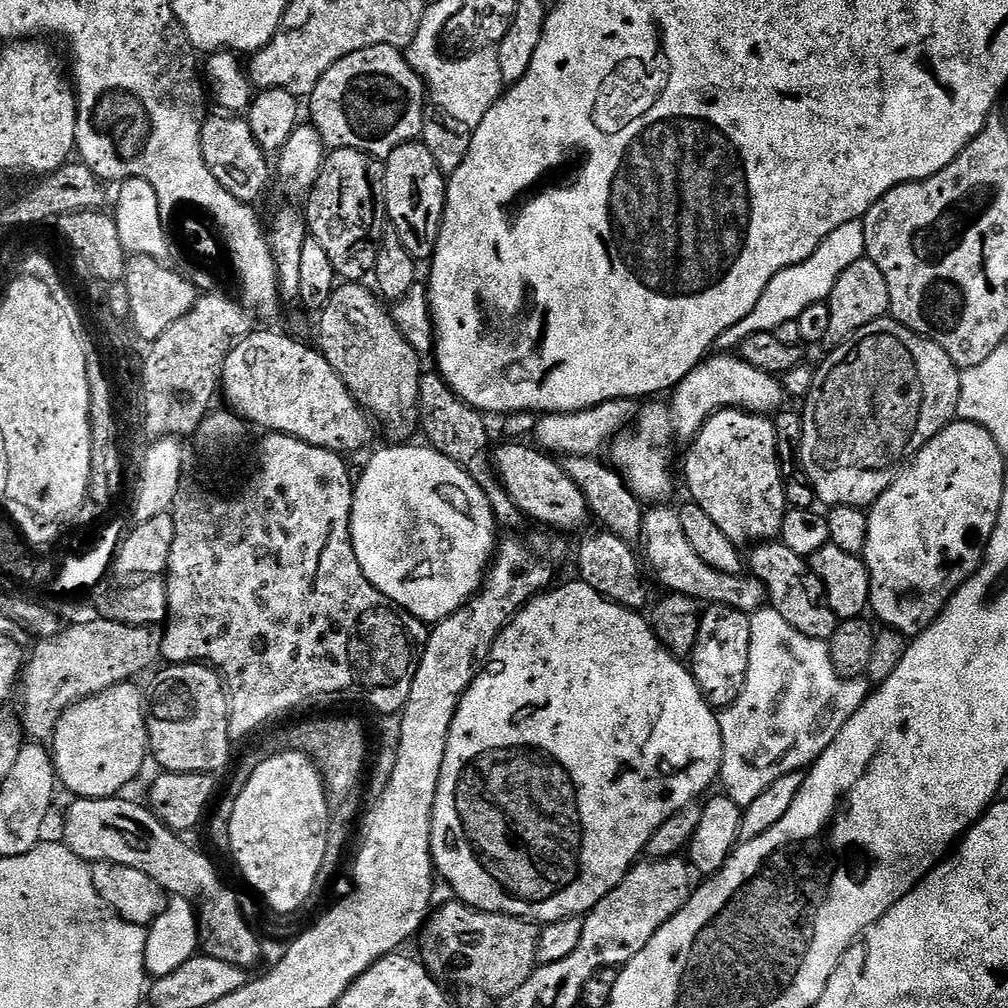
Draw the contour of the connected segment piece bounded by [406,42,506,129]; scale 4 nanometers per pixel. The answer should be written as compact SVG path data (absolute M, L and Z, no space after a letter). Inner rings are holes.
M416 42L408 45L408 64L424 81L431 103L450 114L450 118L458 118L458 122L462 122L467 128L477 128L490 106L500 99L506 88L495 51L476 50L464 54L464 64L444 64L444 60L439 60L430 46L419 48L418 45Z

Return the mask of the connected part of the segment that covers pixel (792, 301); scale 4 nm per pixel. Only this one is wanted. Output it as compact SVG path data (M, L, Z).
M851 220L838 226L838 230L831 232L820 243L818 250L814 250L814 254L810 254L802 262L774 274L774 278L766 286L762 298L758 298L754 310L750 310L750 314L746 314L746 318L742 318L742 322L734 322L734 326L726 329L716 340L715 347L720 350L735 349L740 341L745 340L750 334L772 333L782 322L799 318L802 310L806 310L806 306L825 303L829 294L834 290L834 282L838 282L842 270L846 270L846 266L854 266L854 262L865 259L865 246L864 226L860 220Z

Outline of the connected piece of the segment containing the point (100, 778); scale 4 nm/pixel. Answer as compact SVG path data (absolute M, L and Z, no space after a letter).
M125 682L107 688L96 696L78 704L70 705L62 714L56 727L56 733L50 741L52 765L56 768L59 783L64 784L76 798L86 800L107 800L115 797L144 768L144 759L150 756L148 746L148 718L146 715L146 696L135 688L135 683Z

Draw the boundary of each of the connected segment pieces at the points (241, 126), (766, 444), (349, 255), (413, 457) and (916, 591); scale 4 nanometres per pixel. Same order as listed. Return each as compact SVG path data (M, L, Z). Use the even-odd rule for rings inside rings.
M220 114L222 116L209 115L204 123L200 126L200 145L202 146L202 158L206 162L206 166L210 170L210 174L214 174L214 178L218 178L218 182L222 182L222 186L226 190L230 190L230 194L234 194L234 198L238 198L244 204L255 205L256 199L264 192L264 187L268 184L268 172L270 176L270 160L269 157L258 146L258 142L254 138L254 132L250 130L247 119L240 114Z
M721 408L708 417L699 432L687 445L688 457L684 460L684 480L692 491L691 503L702 506L706 514L718 525L718 530L738 546L755 545L779 537L782 518L789 507L784 496L785 477L780 470L776 453L776 426L767 415L746 412L742 408Z
M338 148L329 151L324 157L324 165L322 166L320 173L318 174L314 186L307 193L306 199L308 199L308 212L306 208L306 219L308 221L308 231L311 239L318 241L324 249L326 249L326 255L330 257L330 262L334 265L337 277L343 278L348 282L360 282L365 278L363 276L371 277L376 271L376 251L380 249L380 238L386 228L386 213L382 207L382 201L384 198L384 170L381 161L374 156L368 156L365 152L359 152L358 150L350 150L349 148Z
M387 446L381 452L376 452L368 460L364 473L358 476L354 484L352 494L352 545L354 554L358 558L358 566L362 566L362 574L379 592L391 600L397 608L405 608L414 618L421 620L426 626L434 626L440 620L452 616L467 600L479 593L490 568L490 561L498 547L498 525L494 514L490 510L490 502L486 494L470 478L470 474L462 466L458 466L446 454L442 454L437 448L423 446L424 448L412 448L413 446Z
M959 418L953 419L952 423L947 424L933 440L928 441L919 452L915 453L911 463L897 475L896 481L876 499L875 504L871 505L868 512L868 533L866 534L866 546L862 553L862 559L864 565L868 567L870 576L870 598L868 599L870 612L871 615L874 614L881 620L880 624L883 627L901 632L907 638L919 636L943 612L948 599L974 575L984 558L984 549L987 548L988 539L994 534L998 522L998 514L1002 506L1002 494L1006 491L1004 460L1006 460L1006 454L1000 449L998 442L994 442L994 438L990 438L990 434L985 428L974 422L966 422Z

